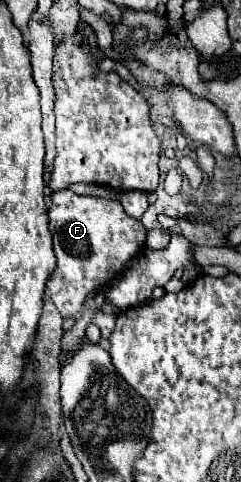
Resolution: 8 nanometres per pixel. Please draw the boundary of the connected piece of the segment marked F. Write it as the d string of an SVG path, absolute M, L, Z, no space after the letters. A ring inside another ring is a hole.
M59 190L51 194L51 208L49 208L49 228L53 232L53 250L57 256L57 268L47 282L47 292L57 306L63 320L73 318L75 322L83 316L85 300L89 292L105 290L111 280L121 274L121 270L139 254L145 246L145 228L139 220L129 218L123 206L115 200L95 198L95 196L77 196L71 190Z

